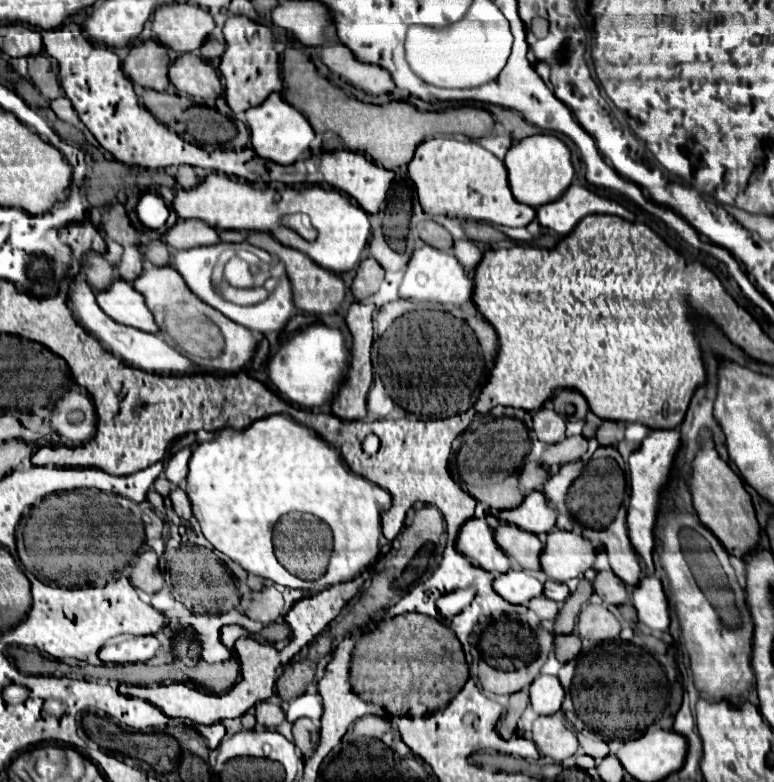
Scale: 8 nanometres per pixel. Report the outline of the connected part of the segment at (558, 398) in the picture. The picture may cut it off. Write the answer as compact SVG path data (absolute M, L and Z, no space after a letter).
M558 390L552 398L552 404L554 404L554 410L570 422L584 420L586 414L590 412L586 398L582 398L576 390Z

